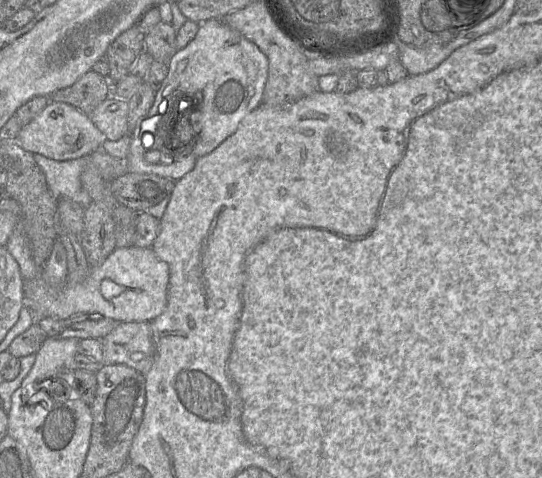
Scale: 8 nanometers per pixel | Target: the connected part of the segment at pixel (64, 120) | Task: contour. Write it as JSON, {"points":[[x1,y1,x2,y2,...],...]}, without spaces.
{"points":[[50,101,31,122,21,127,17,137,17,142,26,151,56,161,88,157,99,150,106,140,107,137,95,126,88,114,70,104,56,101]]}

